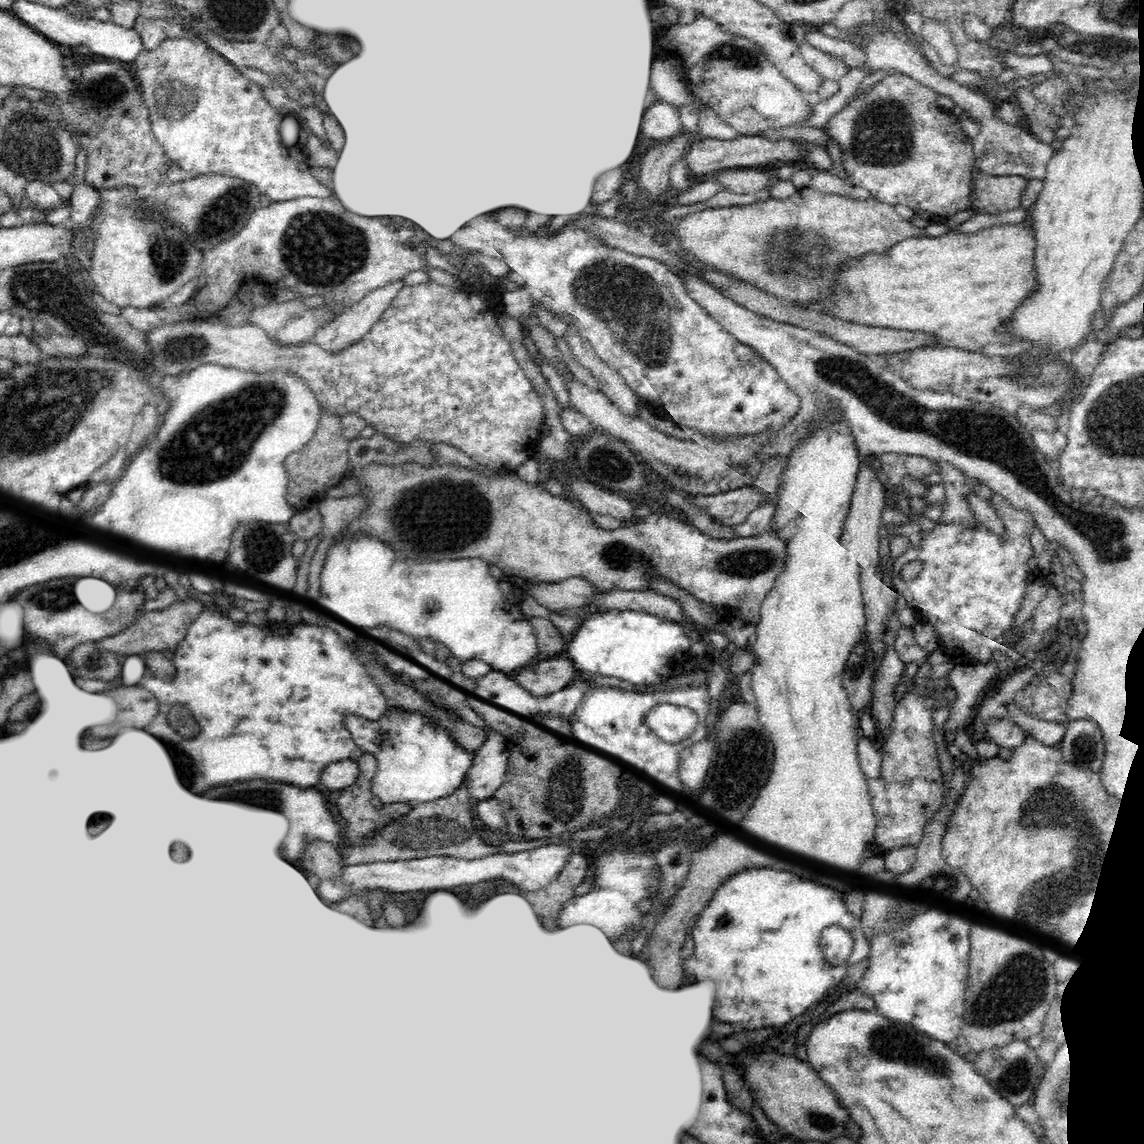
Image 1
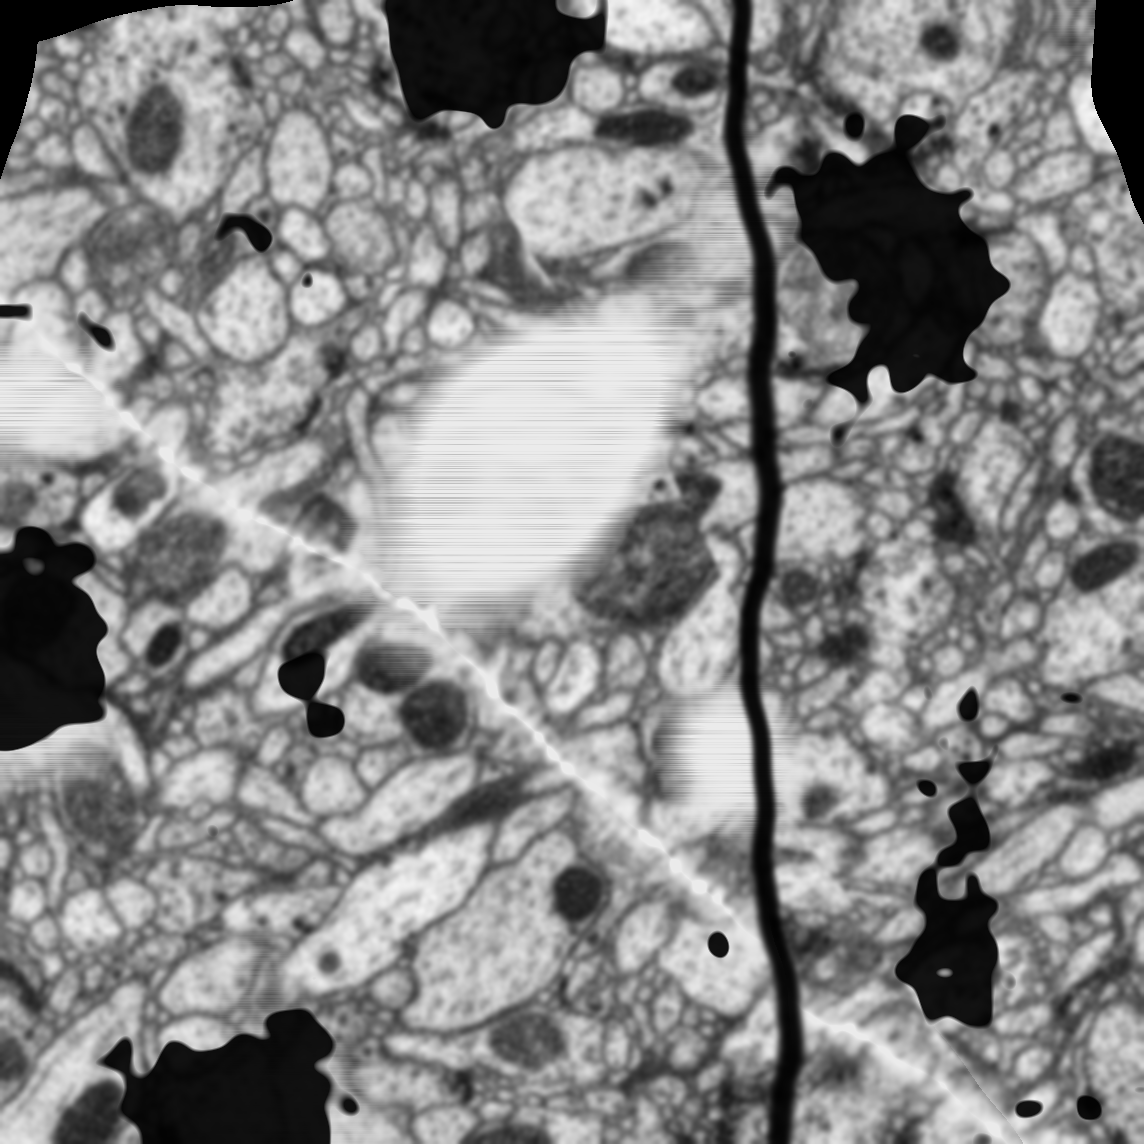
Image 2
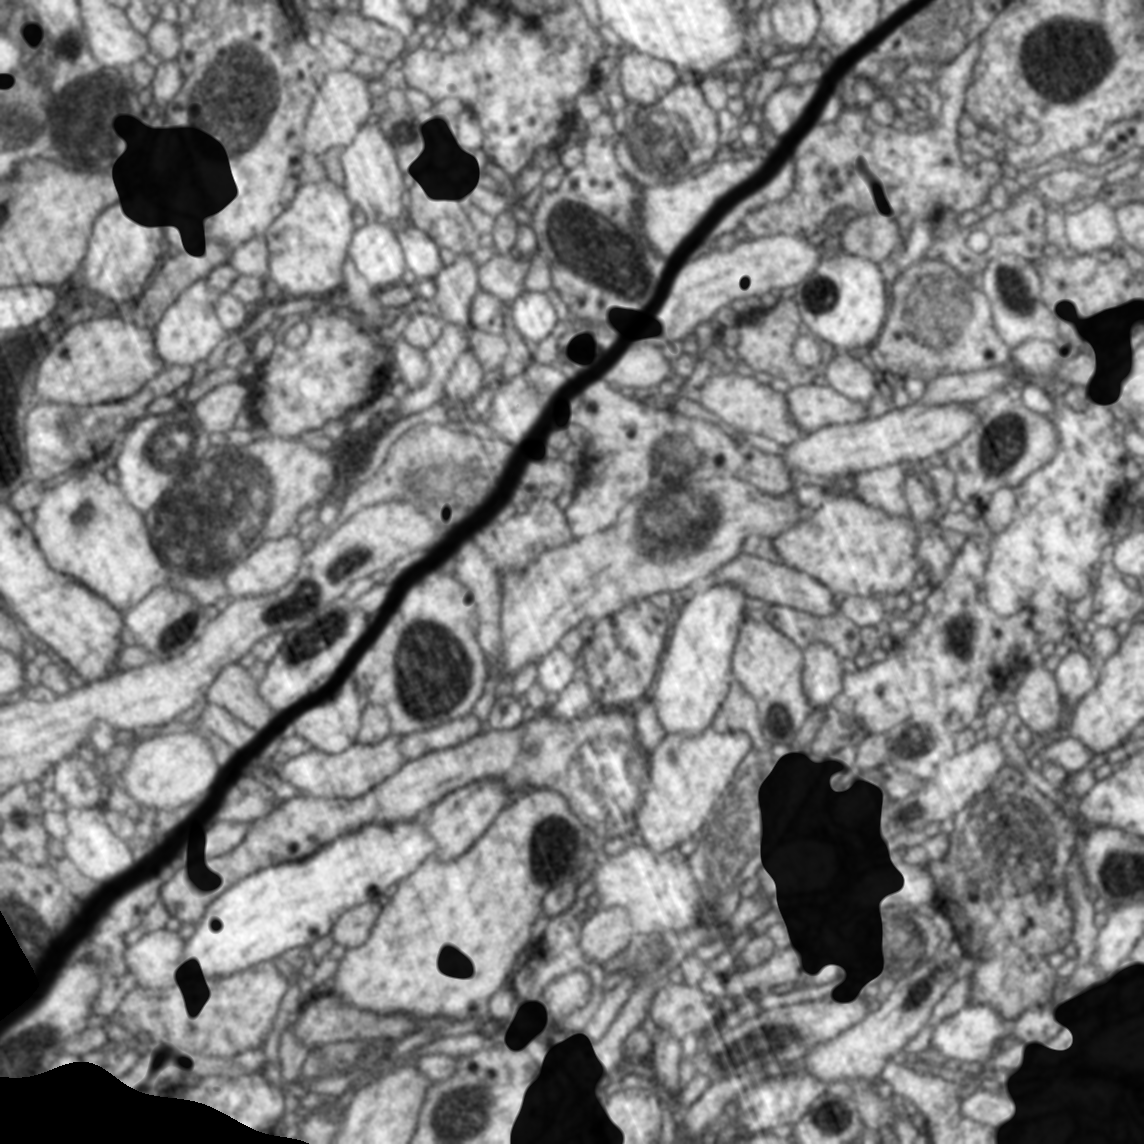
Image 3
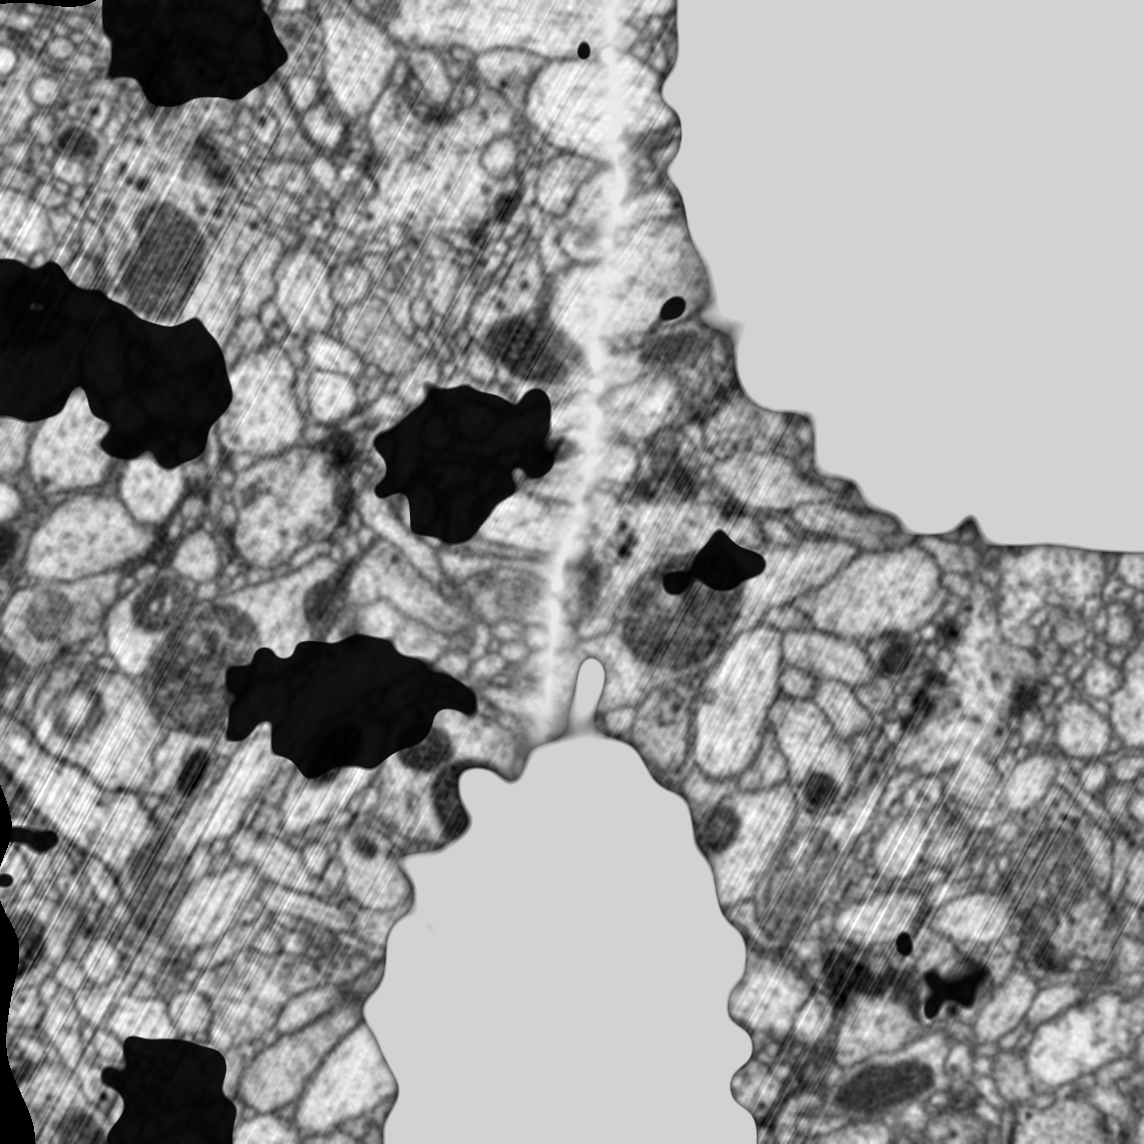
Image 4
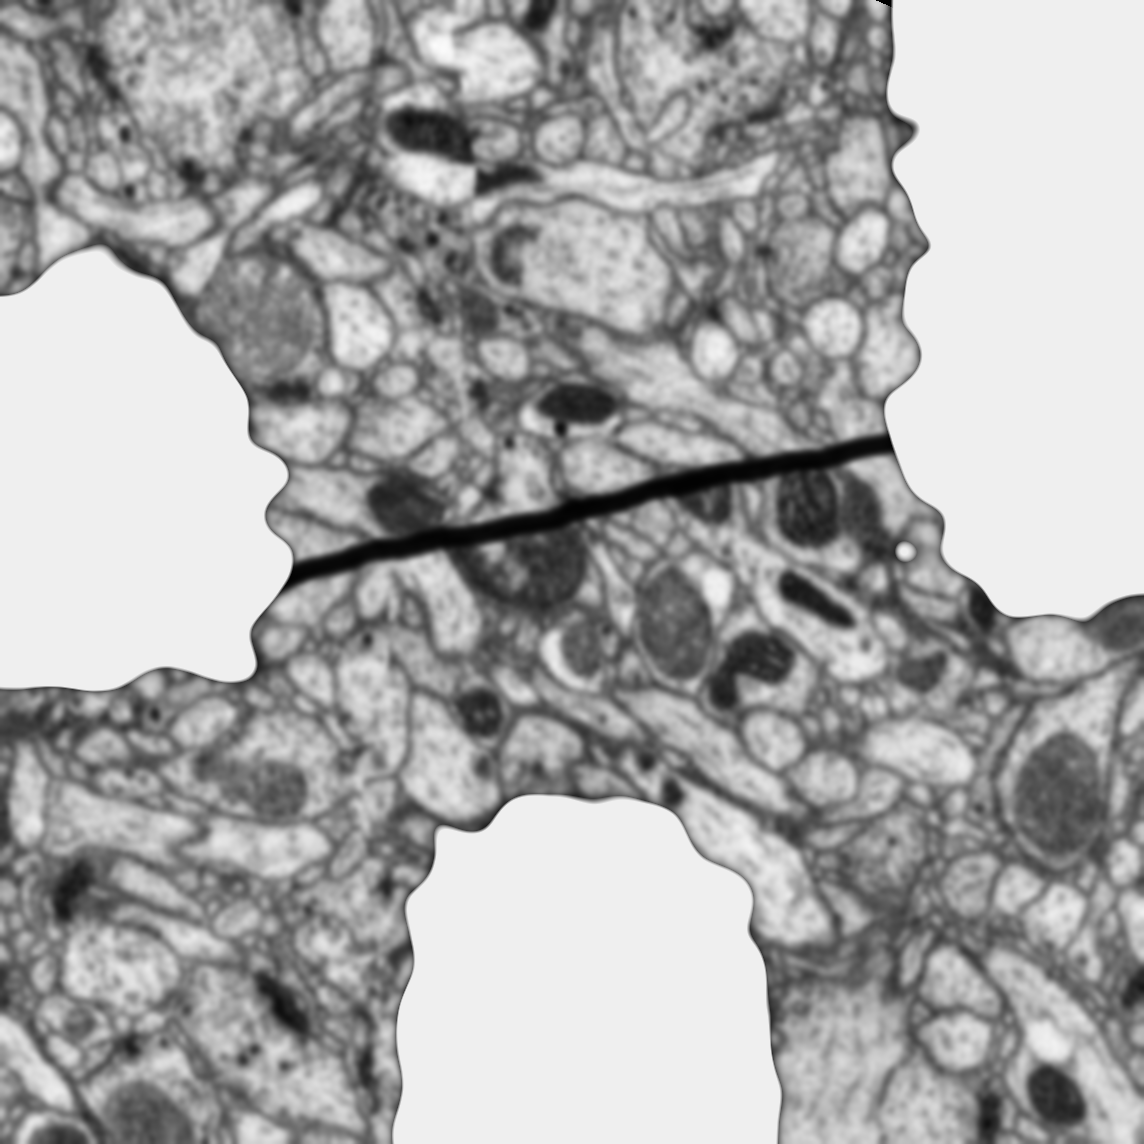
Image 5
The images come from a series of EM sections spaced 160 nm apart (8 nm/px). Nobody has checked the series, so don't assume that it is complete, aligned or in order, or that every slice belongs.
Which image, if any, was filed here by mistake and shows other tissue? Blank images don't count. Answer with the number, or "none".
1

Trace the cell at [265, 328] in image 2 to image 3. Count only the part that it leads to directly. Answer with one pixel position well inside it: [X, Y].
[306, 247]

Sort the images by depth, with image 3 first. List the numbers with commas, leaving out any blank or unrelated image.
3, 4, 2, 5

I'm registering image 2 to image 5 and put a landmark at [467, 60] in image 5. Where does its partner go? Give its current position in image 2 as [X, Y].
[683, 14]

